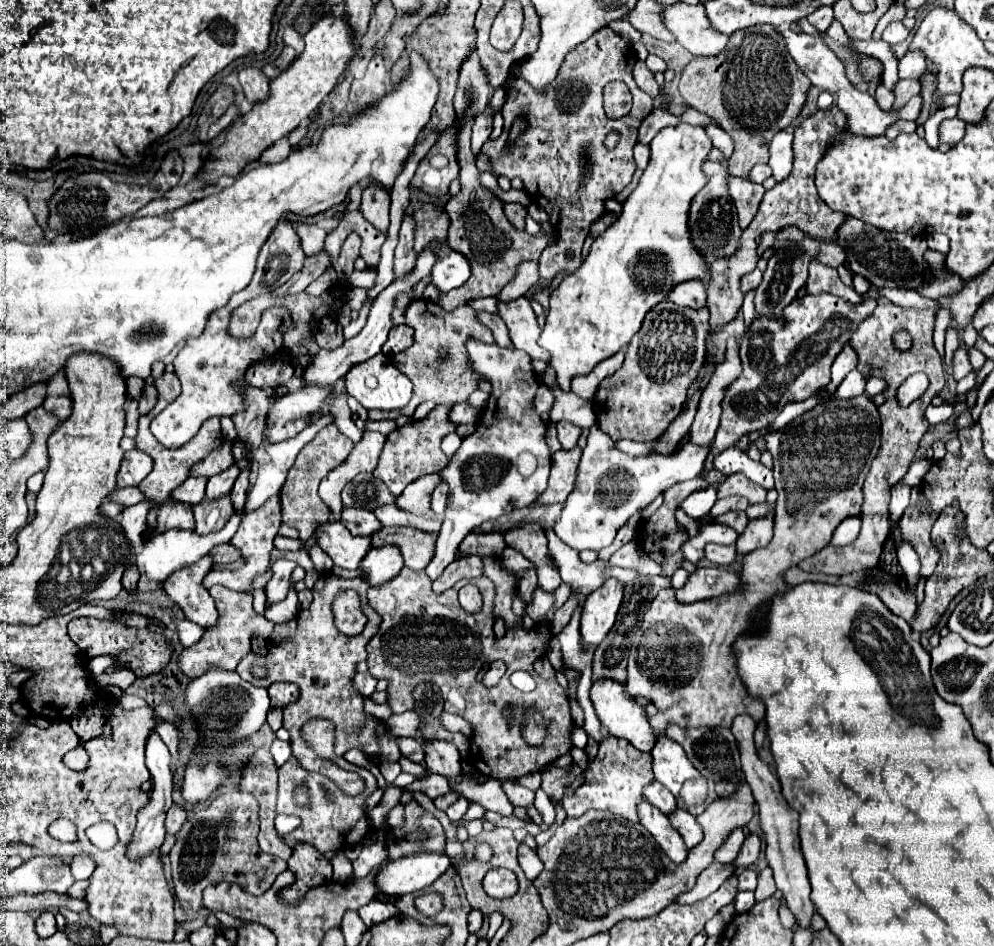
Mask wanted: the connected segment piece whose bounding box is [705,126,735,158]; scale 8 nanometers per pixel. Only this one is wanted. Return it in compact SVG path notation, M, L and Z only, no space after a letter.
M705 126L705 128L707 128L709 138L713 140L713 146L715 146L715 148L719 148L719 150L723 152L723 156L725 156L725 158L731 158L733 148L735 148L733 138L731 138L725 130L721 130L719 126Z

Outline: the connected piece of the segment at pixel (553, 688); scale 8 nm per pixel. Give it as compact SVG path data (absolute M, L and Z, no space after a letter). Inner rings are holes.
M403 568L399 576L391 582L383 586L373 586L367 598L369 604L383 618L377 636L371 638L367 646L369 674L385 676L391 682L387 692L393 714L401 710L413 710L411 690L413 686L417 686L417 682L439 684L445 696L445 710L461 714L475 728L471 736L473 766L481 774L497 780L533 774L569 752L571 718L565 690L555 680L544 680L540 677L537 677L537 690L529 693L519 692L509 682L509 674L515 670L533 672L533 662L543 656L545 648L549 646L549 626L537 624L531 632L527 632L525 628L513 628L503 638L495 638L491 616L493 582L487 576L479 576L475 580L461 580L445 594L437 596L433 594L429 576L425 572ZM465 584L475 584L481 590L483 606L477 614L469 614L459 606L457 592ZM493 660L507 662L507 672L497 686L485 688L481 682L477 682L475 676L483 662ZM465 674L469 678L465 678ZM505 706L513 708L513 718L509 720L503 714ZM530 707L535 707L542 713L547 730L544 745L538 749L525 746L525 740L521 738L522 713L527 713Z

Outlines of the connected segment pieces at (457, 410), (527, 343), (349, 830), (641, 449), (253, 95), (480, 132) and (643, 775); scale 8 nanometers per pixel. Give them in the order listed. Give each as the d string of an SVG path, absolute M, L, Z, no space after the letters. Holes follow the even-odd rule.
M463 402L463 404L457 404L453 410L451 410L451 414L449 414L449 418L451 418L451 422L455 422L455 424L475 424L479 418L481 418L481 408L475 408L475 406L471 406L469 402Z
M527 298L499 302L499 316L505 320L515 348L527 352L535 360L543 360L549 364L549 352L537 344L541 328Z
M293 758L279 768L279 800L277 800L277 814L297 814L301 818L301 826L295 828L291 834L283 834L283 842L291 848L295 848L297 842L307 842L311 846L315 846L321 854L325 852L339 852L341 848L345 848L347 844L357 844L365 838L365 834L369 832L369 824L367 824L367 816L361 810L365 796L377 788L377 780L375 776L365 770L365 768L357 768L353 764L347 764L349 772L357 772L359 776L363 776L365 780L365 790L359 796L345 796L343 790L337 788L337 784L321 774L315 772L307 772L301 766L297 766L297 762L293 762ZM297 784L303 784L309 790L309 806L297 806L289 802L289 796L293 796L293 788L297 788ZM325 792L333 792L335 794L335 802L333 804L325 804L323 794Z
M627 439L615 442L615 448L617 448L617 450L621 450L621 452L625 452L625 454L630 456L647 456L647 454L651 454L649 446L653 446L653 442L640 443Z
M245 68L239 72L241 86L251 104L263 102L269 96L269 78L257 68Z
M487 104L487 108L481 114L477 114L477 118L475 118L473 136L471 136L471 146L473 146L475 154L489 140L489 134L491 134L491 128L493 128L493 114L495 114L495 110L491 108L491 104Z
M605 736L589 768L571 786L565 788L563 808L567 816L577 818L577 816L583 816L587 810L607 810L625 820L639 822L637 806L645 800L643 788L655 780L651 762L653 762L651 754L641 754L639 750L633 750L629 742L621 742L619 738Z

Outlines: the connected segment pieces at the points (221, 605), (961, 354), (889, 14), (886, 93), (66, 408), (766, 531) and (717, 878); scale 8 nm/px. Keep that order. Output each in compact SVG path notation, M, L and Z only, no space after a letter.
M213 586L209 592L213 594L213 598L217 602L221 622L217 624L217 630L207 630L197 644L189 646L179 656L179 668L191 678L205 674L205 670L213 668L213 666L225 668L225 670L235 670L239 660L251 650L251 636L259 634L263 638L269 638L269 634L273 630L273 622L269 622L267 618L259 616L253 610L253 596L251 594L241 594L241 592L229 590L225 586Z
M965 348L955 350L955 356L953 356L953 374L955 374L955 380L965 378L969 374L969 370L973 370L973 368L971 368L971 364L967 360L967 350Z
M895 3L891 8L881 17L879 20L875 32L873 32L873 38L881 38L885 28L895 21L902 21L906 15L906 8L903 3Z
M877 90L877 104L883 110L893 110L893 102L895 102L895 96L891 90Z
M47 396L43 404L45 404L47 410L55 412L55 414L57 414L59 418L63 418L63 420L71 416L71 398L69 398L69 396L57 396L57 398Z
M767 512L765 518L755 518L747 524L745 534L741 534L737 540L739 554L749 554L751 550L769 544L769 540L773 538L773 516L773 512Z
M713 864L709 866L697 880L695 888L681 894L681 898L677 898L679 904L695 904L697 900L707 898L709 894L713 894L723 882L725 878L729 878L731 874L735 874L735 866L733 864Z

